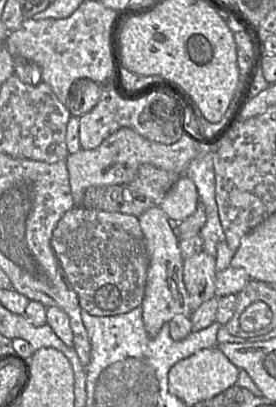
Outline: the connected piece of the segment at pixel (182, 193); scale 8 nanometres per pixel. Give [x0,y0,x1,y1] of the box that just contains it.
[159,175,199,222]

